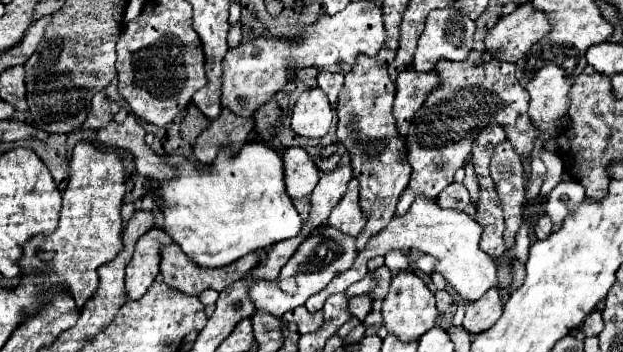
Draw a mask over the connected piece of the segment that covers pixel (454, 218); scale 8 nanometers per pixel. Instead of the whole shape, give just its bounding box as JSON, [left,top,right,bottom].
[305,197,497,311]

